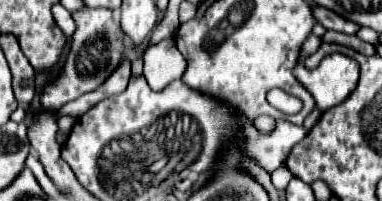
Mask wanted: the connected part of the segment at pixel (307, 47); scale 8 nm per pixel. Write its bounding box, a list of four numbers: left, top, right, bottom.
[298,34,322,62]

